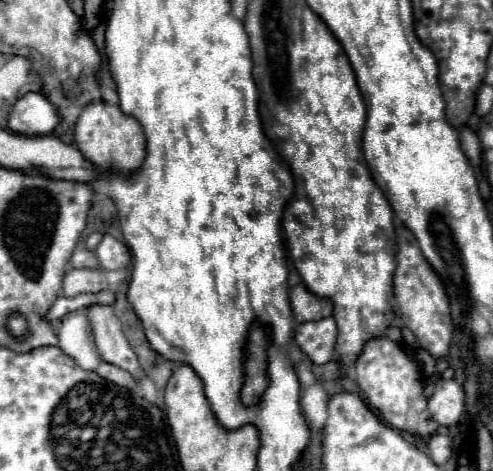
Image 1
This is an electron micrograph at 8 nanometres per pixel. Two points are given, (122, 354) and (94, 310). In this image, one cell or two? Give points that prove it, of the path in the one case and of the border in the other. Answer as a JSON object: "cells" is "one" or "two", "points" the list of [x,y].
{"cells":"one","points":[[121,352],[112,326]]}

